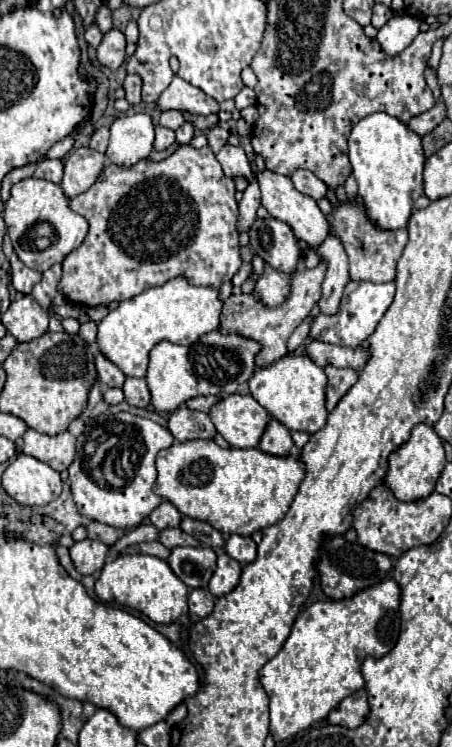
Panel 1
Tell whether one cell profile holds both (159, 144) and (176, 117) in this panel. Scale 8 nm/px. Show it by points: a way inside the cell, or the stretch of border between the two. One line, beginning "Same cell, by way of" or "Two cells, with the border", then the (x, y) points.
Two cells, with the border (156, 126), (163, 126), (164, 128), (169, 128), (170, 130), (175, 131)

